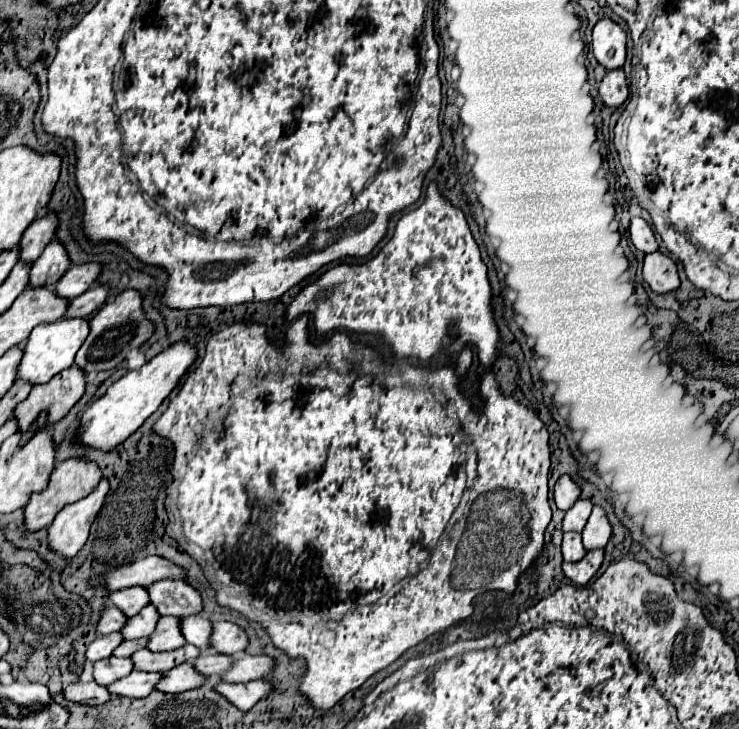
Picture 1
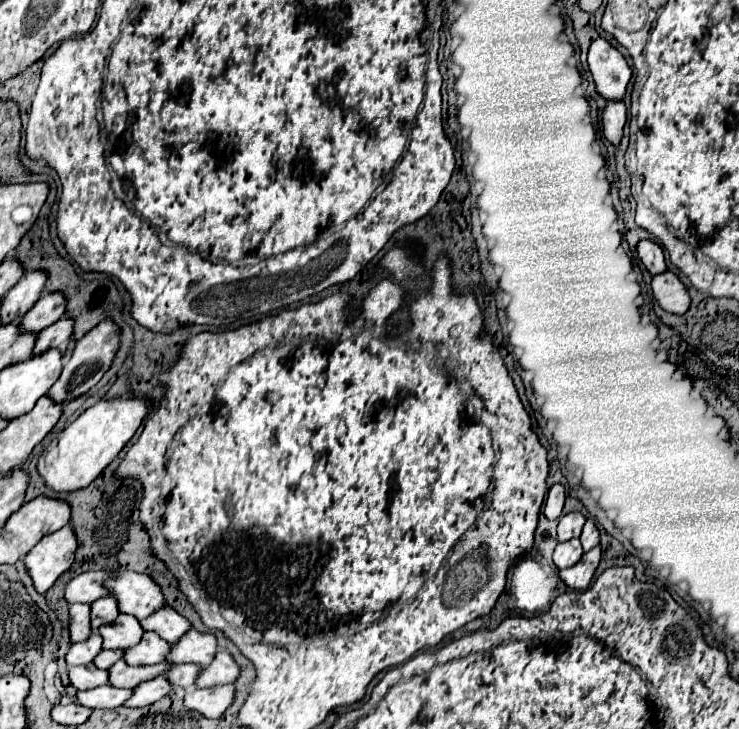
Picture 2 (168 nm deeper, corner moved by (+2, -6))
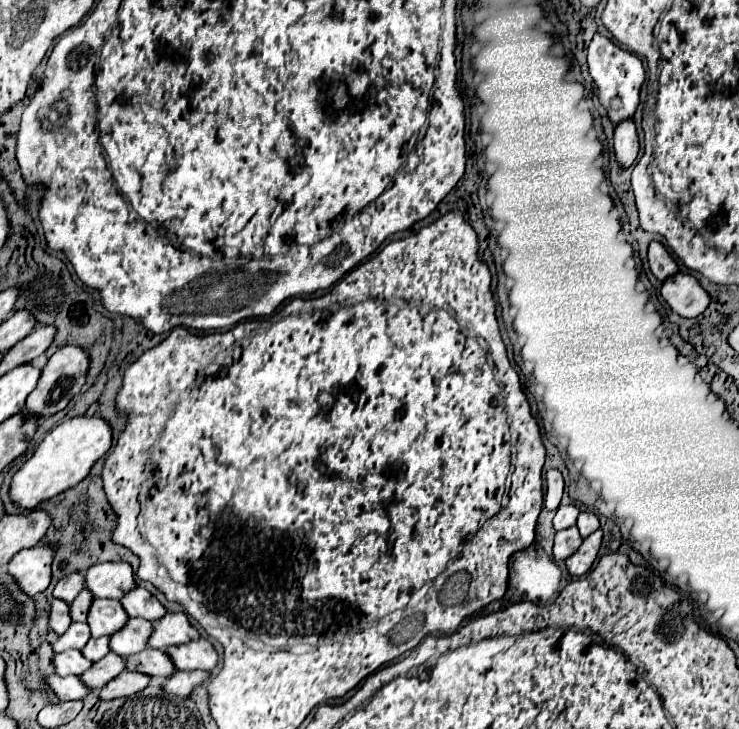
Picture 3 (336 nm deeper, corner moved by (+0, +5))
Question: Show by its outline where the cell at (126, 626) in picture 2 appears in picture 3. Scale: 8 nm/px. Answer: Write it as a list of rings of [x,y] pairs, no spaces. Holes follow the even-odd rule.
[[[96,599],[92,603],[92,609],[88,613],[88,625],[92,631],[92,637],[102,635],[114,635],[128,623],[128,613],[124,611],[120,601],[112,599]]]

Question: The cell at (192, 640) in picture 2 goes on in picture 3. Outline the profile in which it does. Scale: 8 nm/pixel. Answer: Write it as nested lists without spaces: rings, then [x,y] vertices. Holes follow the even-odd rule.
[[[168,613],[164,619],[154,623],[154,633],[148,645],[154,649],[168,649],[196,639],[200,639],[200,633],[190,625],[186,613]]]

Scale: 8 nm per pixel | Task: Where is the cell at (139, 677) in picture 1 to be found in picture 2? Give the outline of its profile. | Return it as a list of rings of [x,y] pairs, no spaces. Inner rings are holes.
[[[106,684],[102,688],[76,692],[76,702],[80,706],[90,708],[90,710],[94,710],[94,708],[118,708],[124,700],[130,698],[130,694],[132,694],[132,690],[112,688],[110,684]]]

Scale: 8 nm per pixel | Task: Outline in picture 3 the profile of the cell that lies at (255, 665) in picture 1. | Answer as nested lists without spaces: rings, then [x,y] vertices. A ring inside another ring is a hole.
[[[208,639],[192,641],[188,645],[174,645],[172,649],[166,649],[166,653],[174,661],[176,669],[184,671],[194,671],[194,669],[212,671],[218,663],[218,651]]]

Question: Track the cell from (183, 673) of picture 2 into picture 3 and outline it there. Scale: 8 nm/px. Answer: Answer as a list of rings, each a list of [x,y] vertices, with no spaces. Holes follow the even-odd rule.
[[[146,647],[142,651],[142,655],[132,655],[126,659],[128,663],[128,669],[130,671],[144,671],[146,675],[150,675],[152,679],[154,677],[162,677],[164,681],[176,671],[172,659],[168,659],[168,653],[164,651],[158,651],[158,649],[152,649],[152,647]]]

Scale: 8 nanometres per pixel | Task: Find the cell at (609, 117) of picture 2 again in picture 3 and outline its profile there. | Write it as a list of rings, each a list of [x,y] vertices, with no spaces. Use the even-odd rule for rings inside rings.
[[[622,119],[614,127],[614,151],[622,167],[630,167],[638,155],[638,135],[632,119]]]

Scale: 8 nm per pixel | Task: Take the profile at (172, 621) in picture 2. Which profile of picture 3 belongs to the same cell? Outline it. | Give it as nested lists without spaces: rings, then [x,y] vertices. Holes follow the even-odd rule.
[[[138,587],[132,593],[128,593],[128,597],[124,597],[122,605],[130,617],[148,615],[148,621],[152,621],[152,623],[160,621],[168,613],[166,607],[144,587]]]

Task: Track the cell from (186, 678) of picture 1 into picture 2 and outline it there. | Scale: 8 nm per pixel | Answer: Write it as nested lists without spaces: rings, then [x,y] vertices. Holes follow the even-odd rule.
[[[156,676],[154,680],[146,680],[142,684],[138,684],[130,696],[130,700],[126,700],[126,708],[140,708],[140,706],[150,706],[156,700],[164,698],[168,692],[172,690],[170,682],[164,676]]]

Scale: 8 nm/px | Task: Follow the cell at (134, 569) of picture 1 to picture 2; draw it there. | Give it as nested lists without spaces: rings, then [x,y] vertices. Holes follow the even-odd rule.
[[[84,572],[76,578],[72,578],[66,586],[64,600],[66,602],[80,602],[80,604],[92,604],[94,600],[106,596],[106,588],[102,582],[110,576],[112,572]]]

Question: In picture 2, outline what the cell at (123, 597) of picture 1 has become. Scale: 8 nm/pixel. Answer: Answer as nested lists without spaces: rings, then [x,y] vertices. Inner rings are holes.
[[[104,596],[90,604],[90,616],[92,630],[98,629],[104,624],[112,623],[120,614],[116,600],[112,596]]]

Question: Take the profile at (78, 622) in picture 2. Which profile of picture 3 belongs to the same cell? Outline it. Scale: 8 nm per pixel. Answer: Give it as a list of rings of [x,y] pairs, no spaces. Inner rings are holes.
[[[52,599],[52,611],[50,611],[50,627],[52,627],[52,631],[62,635],[62,633],[68,631],[70,623],[72,623],[70,605],[66,601]]]

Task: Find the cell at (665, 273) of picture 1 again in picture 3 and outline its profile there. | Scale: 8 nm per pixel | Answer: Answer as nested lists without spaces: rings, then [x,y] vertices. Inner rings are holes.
[[[676,273],[662,283],[664,301],[680,317],[698,317],[710,303],[710,295],[700,287],[694,275]]]

